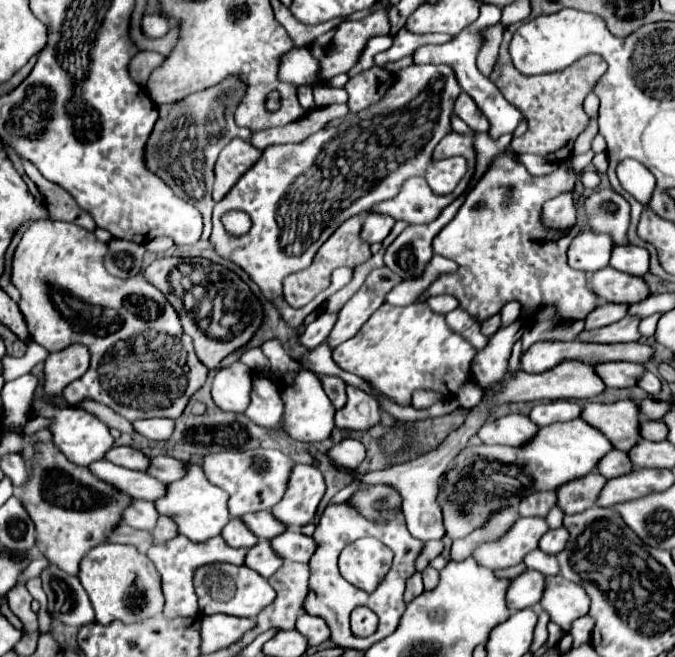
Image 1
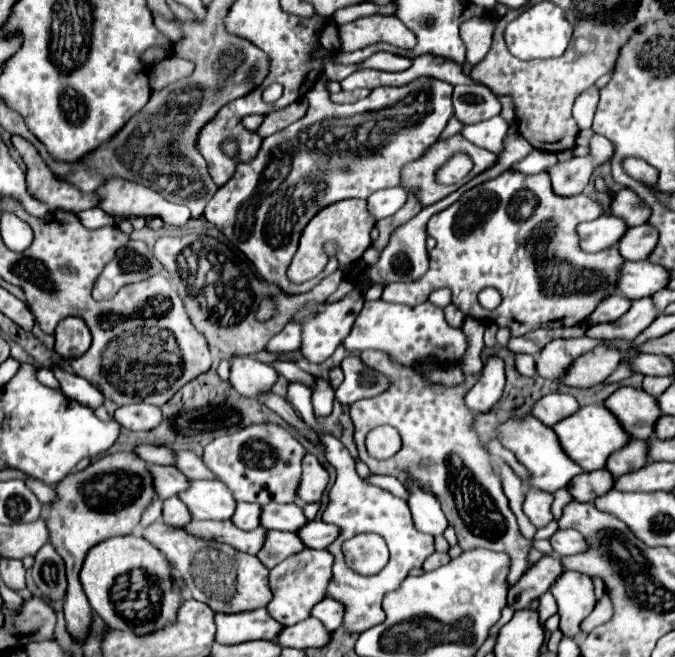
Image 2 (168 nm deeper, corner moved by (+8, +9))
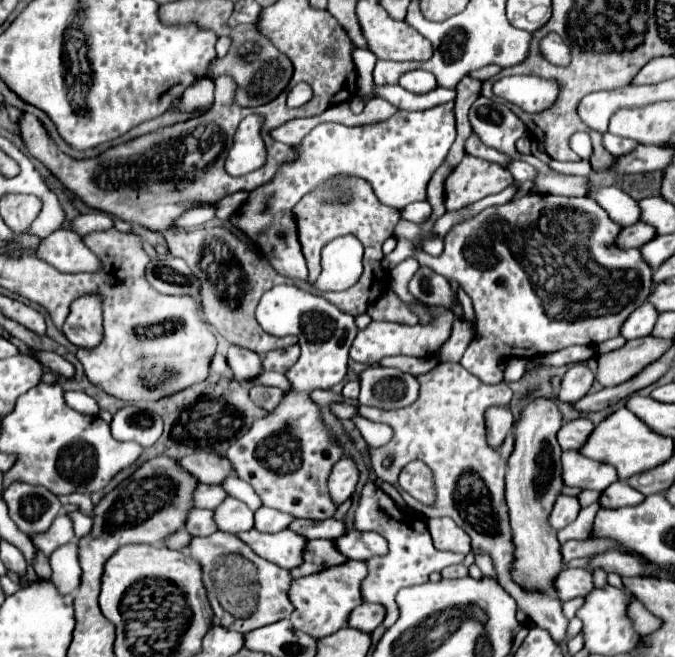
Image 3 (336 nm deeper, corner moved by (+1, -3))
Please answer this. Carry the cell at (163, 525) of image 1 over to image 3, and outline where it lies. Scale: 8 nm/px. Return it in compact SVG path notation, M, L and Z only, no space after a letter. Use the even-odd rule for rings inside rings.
M199 508L189 510L189 516L185 520L185 530L191 536L209 536L217 532L217 526L213 522L213 510L199 510Z

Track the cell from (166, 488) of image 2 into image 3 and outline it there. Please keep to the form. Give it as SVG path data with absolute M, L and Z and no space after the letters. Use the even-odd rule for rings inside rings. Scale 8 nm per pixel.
M199 484L197 490L193 490L193 506L197 508L215 508L225 500L225 490L219 486L207 486Z

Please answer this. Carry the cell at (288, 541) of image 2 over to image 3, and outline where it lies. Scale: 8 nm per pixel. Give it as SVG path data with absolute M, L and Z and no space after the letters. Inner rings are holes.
M309 540L305 544L303 564L297 566L297 568L291 568L289 572L291 572L293 578L301 578L301 576L309 576L313 572L319 572L327 566L341 564L345 560L347 558L335 550L333 540Z

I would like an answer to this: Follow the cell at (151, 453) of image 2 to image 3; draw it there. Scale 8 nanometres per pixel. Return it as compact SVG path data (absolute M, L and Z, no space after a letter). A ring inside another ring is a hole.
M203 452L203 454L183 456L177 460L177 464L181 464L181 468L185 468L185 472L195 476L203 484L219 484L223 478L227 478L231 474L231 466L229 466L227 458L221 458L217 454Z

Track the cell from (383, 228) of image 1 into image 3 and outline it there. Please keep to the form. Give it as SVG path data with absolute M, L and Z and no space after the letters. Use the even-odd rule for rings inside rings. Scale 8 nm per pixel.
M417 202L417 204L409 204L409 208L401 210L401 218L403 220L411 220L411 222L425 222L431 214L431 206L427 202Z

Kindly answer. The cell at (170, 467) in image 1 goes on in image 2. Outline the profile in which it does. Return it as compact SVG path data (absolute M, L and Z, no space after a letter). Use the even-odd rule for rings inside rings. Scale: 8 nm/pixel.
M178 450L178 470L182 470L190 480L214 480L214 472L206 468L202 456L188 452L188 450Z

